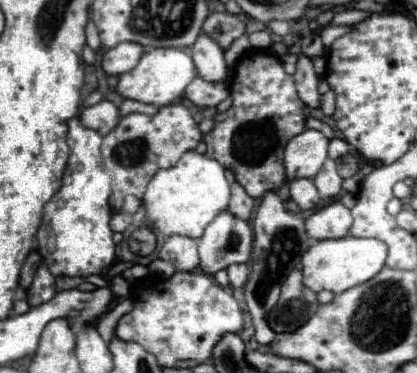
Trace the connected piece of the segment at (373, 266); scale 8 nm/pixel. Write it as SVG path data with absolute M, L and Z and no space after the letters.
M342 237L342 239L326 239L314 243L304 255L302 255L302 273L304 273L304 285L312 291L320 293L324 289L332 293L342 293L354 285L362 285L370 281L374 275L382 271L386 265L388 247L384 241L378 239L360 239L360 237Z

